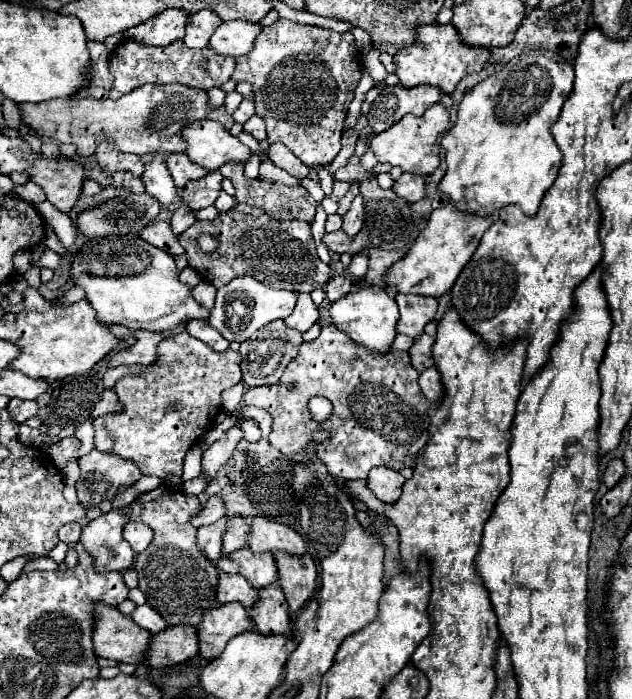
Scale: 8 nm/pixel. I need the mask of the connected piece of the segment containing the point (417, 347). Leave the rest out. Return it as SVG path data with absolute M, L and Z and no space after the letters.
M422 334L422 336L418 336L418 338L414 340L412 348L408 350L410 360L412 360L412 366L414 366L418 372L422 372L422 370L434 366L434 360L432 360L432 354L430 354L432 344L434 344L434 338L428 336L428 334Z

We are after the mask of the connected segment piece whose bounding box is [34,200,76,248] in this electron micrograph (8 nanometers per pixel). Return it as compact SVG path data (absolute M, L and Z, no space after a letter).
M48 200L36 204L34 208L42 214L46 224L50 224L54 228L54 232L56 232L56 236L64 248L72 248L76 244L76 226L68 214L52 208L52 204L48 204Z

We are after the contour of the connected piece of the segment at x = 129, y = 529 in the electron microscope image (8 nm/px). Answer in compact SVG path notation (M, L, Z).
M128 522L124 526L124 538L130 542L132 550L136 554L140 554L152 542L152 530L146 524L140 524L140 522Z

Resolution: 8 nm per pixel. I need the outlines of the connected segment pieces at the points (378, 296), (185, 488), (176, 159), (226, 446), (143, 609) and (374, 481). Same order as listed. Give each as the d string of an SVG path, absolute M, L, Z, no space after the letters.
M362 286L356 292L348 292L330 306L330 316L338 330L346 332L354 342L374 350L374 352L388 352L392 340L396 336L396 322L398 322L398 306L394 298L386 294L380 286Z
M198 476L198 478L194 478L194 480L188 480L188 482L182 482L182 486L180 486L180 490L186 494L186 496L198 496L202 490L204 490L204 480L202 480L202 476Z
M170 154L168 160L166 160L166 166L174 178L174 184L176 188L184 188L190 180L194 178L202 178L202 174L206 174L208 170L196 166L196 164L190 164L188 156L186 154Z
M230 428L220 440L216 440L202 456L202 476L206 484L216 476L216 472L232 458L232 452L236 444L242 440L242 430L240 428Z
M148 604L138 606L136 612L132 612L132 620L134 620L138 626L146 628L150 634L164 632L164 626L168 626L166 620L164 620L156 610L152 610Z
M376 466L370 470L366 482L376 498L390 504L390 502L396 502L400 498L402 486L404 486L404 476L396 470L386 468L386 466Z

